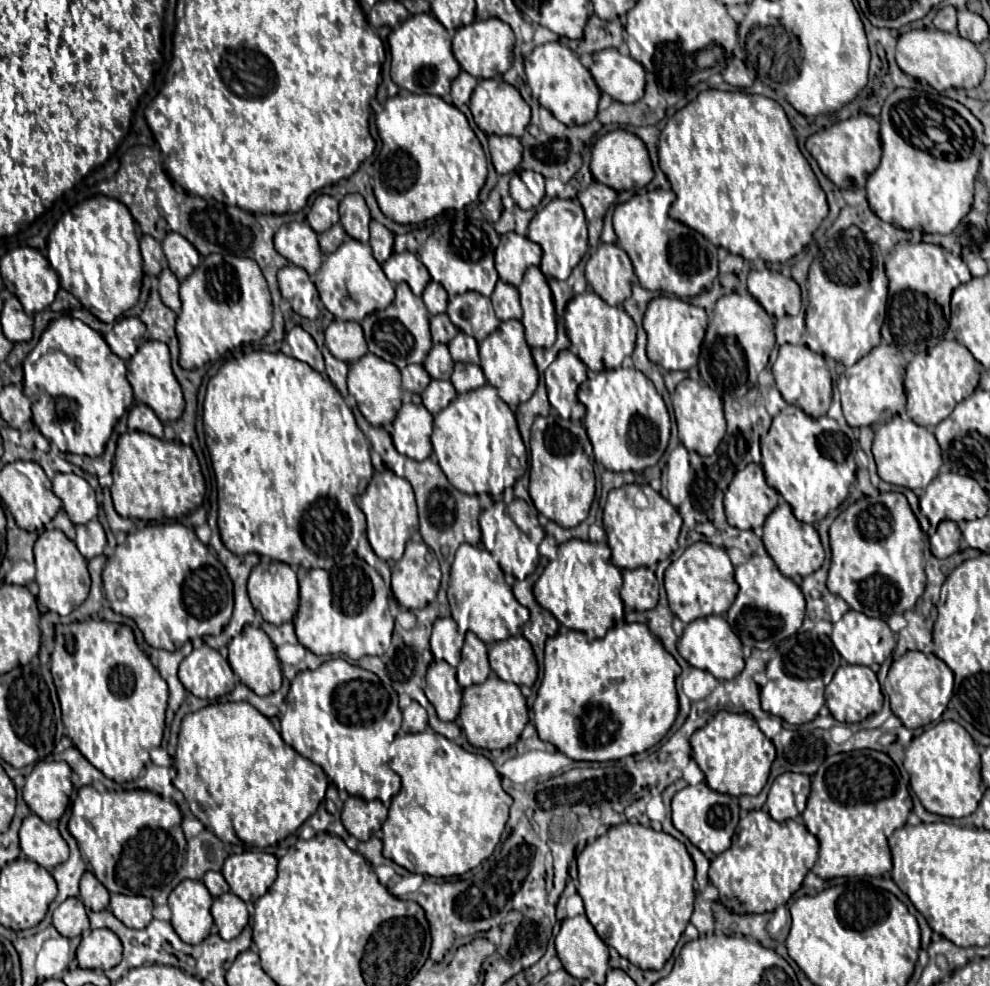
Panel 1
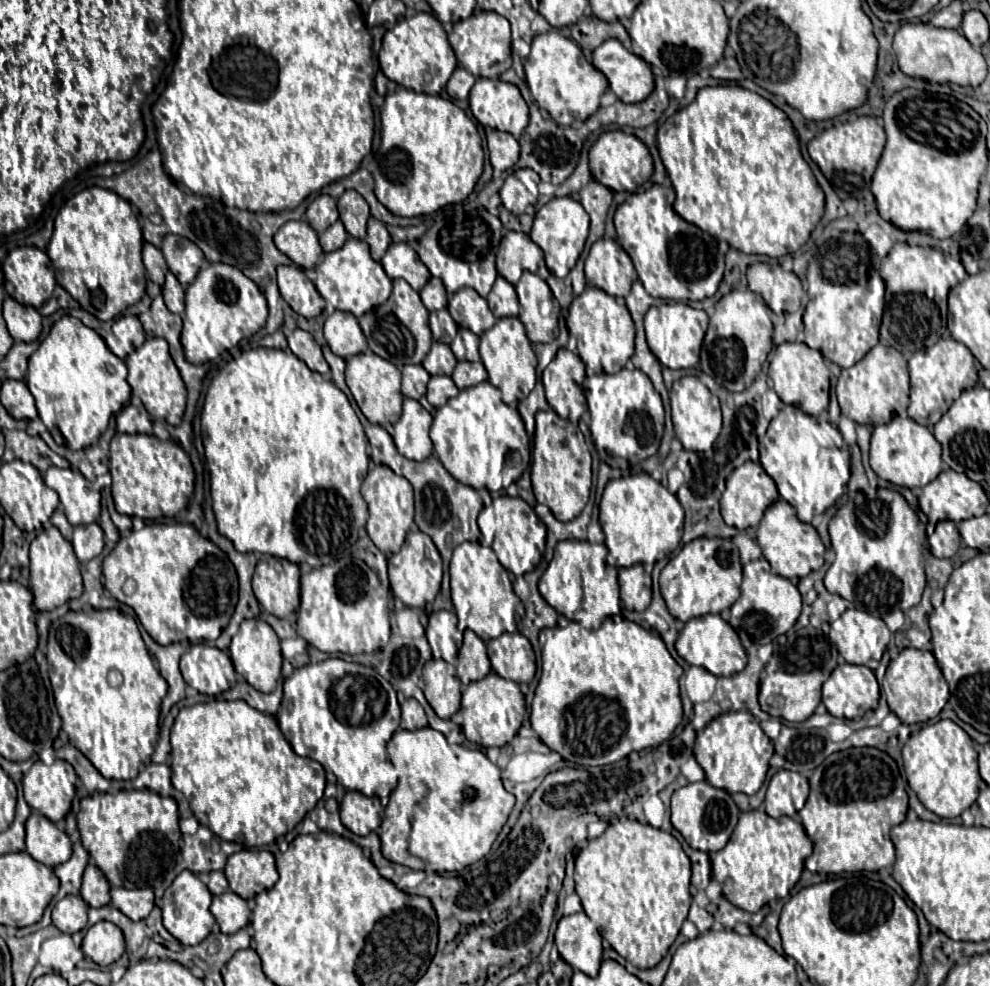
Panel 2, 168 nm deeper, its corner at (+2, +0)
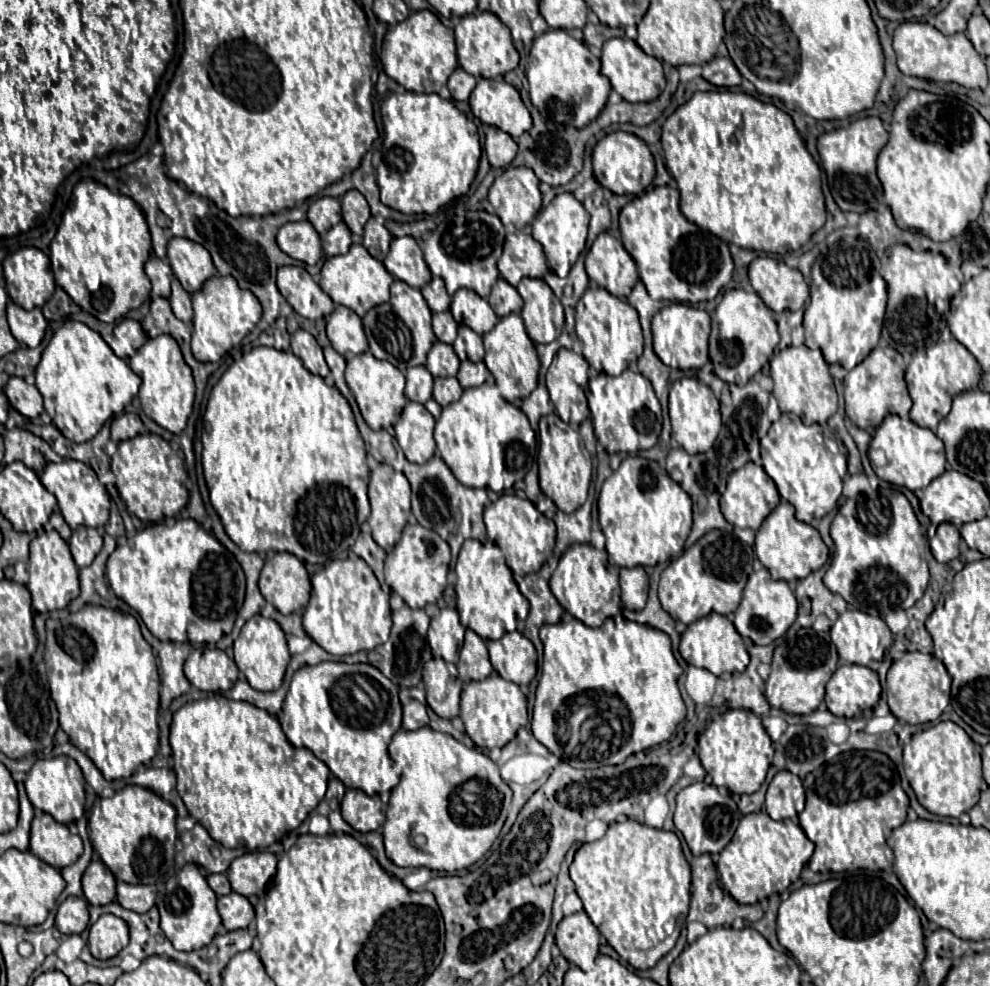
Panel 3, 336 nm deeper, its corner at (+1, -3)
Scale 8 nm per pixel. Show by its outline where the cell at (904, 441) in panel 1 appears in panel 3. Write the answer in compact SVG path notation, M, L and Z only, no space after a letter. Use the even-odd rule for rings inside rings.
M894 414L886 416L886 420L878 426L870 446L884 450L886 458L888 458L886 466L874 468L878 478L886 480L894 486L908 488L912 492L926 488L946 468L946 456L944 456L942 440L932 430L922 428L922 426L914 424L912 420L902 420L900 416L894 416Z

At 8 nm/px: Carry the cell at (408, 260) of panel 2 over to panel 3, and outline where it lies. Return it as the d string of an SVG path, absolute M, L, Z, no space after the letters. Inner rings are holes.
M410 236L392 238L384 266L394 278L410 284L412 288L422 288L430 282L430 270L422 258L422 250Z

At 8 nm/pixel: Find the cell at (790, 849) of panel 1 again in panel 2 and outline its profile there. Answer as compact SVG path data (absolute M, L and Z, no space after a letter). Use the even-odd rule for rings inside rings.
M763 809L747 811L739 815L739 823L733 829L727 845L717 851L711 861L713 879L723 887L723 895L739 909L755 913L771 899L787 897L797 883L805 859L811 855L813 843L805 835L803 827L791 817L769 817Z

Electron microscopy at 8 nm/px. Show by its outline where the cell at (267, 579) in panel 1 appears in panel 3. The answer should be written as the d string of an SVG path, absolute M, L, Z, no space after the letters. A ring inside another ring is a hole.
M288 552L268 554L258 580L260 592L284 616L302 610L310 598L310 578L304 564Z

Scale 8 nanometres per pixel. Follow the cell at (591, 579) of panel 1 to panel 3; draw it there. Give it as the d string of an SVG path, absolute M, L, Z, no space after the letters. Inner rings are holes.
M572 544L560 558L558 568L554 570L550 578L550 592L558 600L558 604L570 612L574 618L578 618L586 626L602 626L606 618L612 618L620 614L620 586L619 568L608 563L608 553L606 550L598 550L592 544Z

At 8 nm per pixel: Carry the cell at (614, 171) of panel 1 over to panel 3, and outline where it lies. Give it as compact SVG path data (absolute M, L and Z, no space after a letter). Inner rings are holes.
M612 132L604 136L592 152L592 166L594 166L594 178L614 194L638 194L656 176L652 152L644 144L644 140L628 132Z

